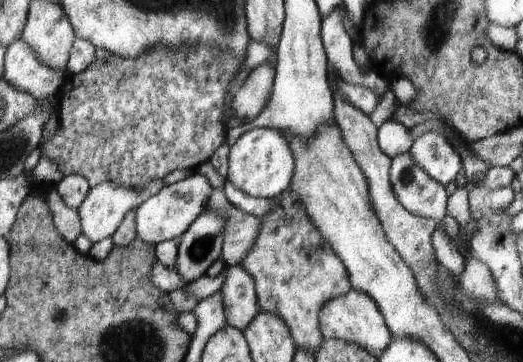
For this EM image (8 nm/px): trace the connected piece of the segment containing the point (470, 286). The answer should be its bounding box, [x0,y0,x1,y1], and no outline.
[457,256,498,301]

